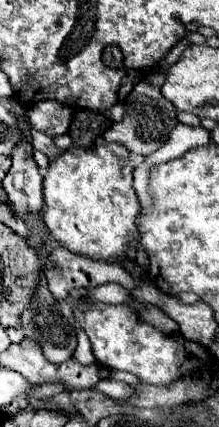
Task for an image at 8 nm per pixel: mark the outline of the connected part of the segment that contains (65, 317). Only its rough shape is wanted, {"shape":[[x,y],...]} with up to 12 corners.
{"shape":[[41,279],[21,315],[25,337],[51,363],[77,345],[73,305]]}

